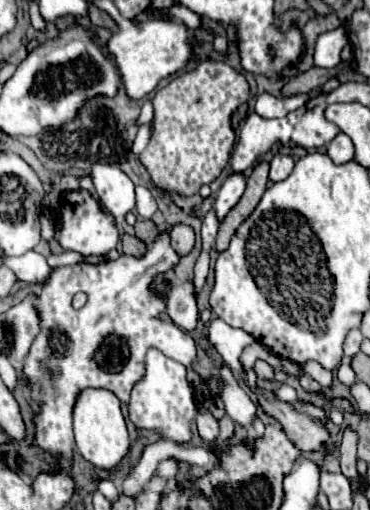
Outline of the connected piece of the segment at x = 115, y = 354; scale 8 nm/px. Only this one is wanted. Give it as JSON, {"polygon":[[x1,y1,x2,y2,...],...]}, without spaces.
{"polygon":[[109,336,103,342,103,346,99,348,99,352,95,354,95,358,97,358,97,362,103,370,119,372,123,368,123,364,127,362,127,358,129,358,129,350,127,350,127,346,121,344,119,338]]}

